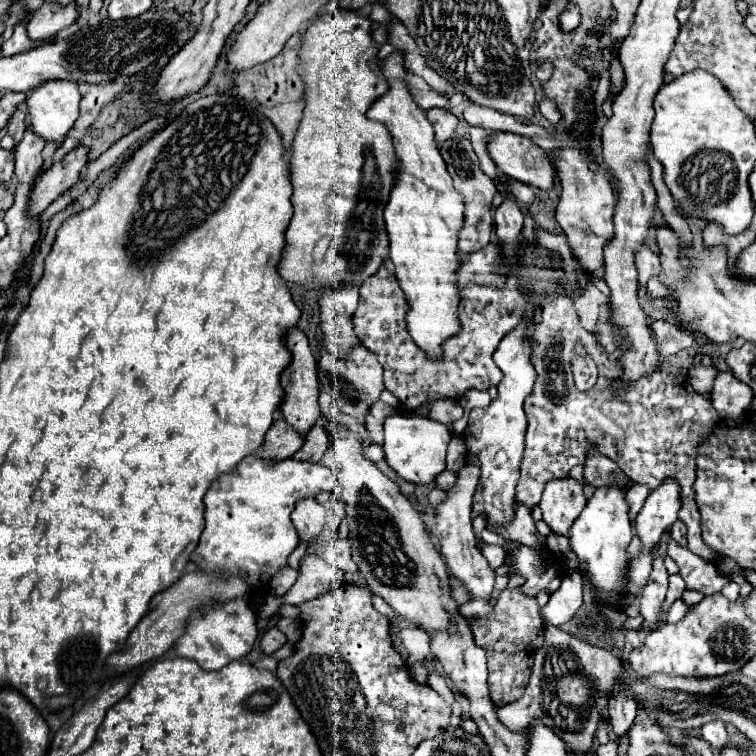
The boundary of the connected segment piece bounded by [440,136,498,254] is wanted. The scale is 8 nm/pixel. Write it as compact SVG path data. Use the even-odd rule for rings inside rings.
M452 136L450 140L446 140L440 146L440 154L442 154L442 158L448 166L448 172L454 180L454 188L464 196L464 204L466 204L466 218L464 218L464 226L460 228L458 254L470 254L470 252L476 252L476 250L484 248L490 242L490 234L492 234L492 198L496 196L498 190L496 190L496 184L492 182L492 178L484 176L470 138Z

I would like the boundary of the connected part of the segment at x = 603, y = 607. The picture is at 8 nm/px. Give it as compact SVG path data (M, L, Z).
M618 486L598 488L594 496L588 500L582 514L574 520L568 540L570 540L572 552L578 556L578 562L584 566L584 572L586 572L584 576L594 590L600 616L606 618L606 630L602 632L602 638L608 638L614 628L624 628L624 622L628 620L626 608L610 604L610 600L626 598L626 588L628 588L630 558L626 550L632 540L632 528L628 518L628 504L624 500L624 490Z

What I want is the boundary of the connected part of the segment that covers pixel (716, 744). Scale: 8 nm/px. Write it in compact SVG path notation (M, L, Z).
M714 720L712 724L706 724L702 730L704 738L712 744L712 750L718 752L728 740L726 740L726 724L722 720Z

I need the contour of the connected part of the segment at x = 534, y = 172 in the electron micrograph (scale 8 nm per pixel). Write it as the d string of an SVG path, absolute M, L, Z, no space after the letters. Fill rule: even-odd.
M510 132L494 134L488 142L488 154L496 168L506 176L538 190L554 188L556 168L548 154L540 146L532 144L530 138Z

